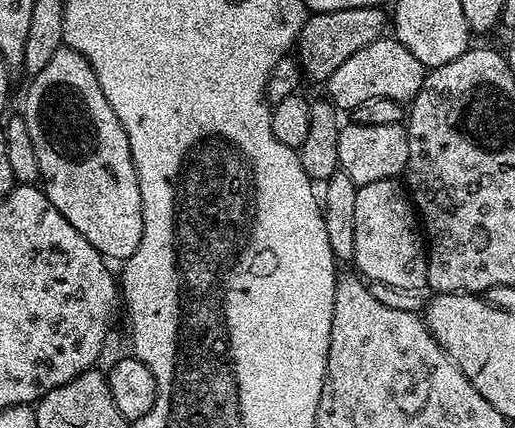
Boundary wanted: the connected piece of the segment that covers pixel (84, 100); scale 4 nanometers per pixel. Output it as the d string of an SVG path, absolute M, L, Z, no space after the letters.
M63 45L29 81L24 117L36 150L41 189L46 191L56 212L60 212L60 216L64 216L64 220L68 220L68 224L72 224L72 228L76 228L76 232L80 232L80 236L84 236L84 240L88 240L88 244L92 244L103 258L130 258L132 252L140 248L142 239L140 184L132 160L132 148L128 144L128 132L124 132L116 112L112 112L92 64L88 64L84 55L71 46Z

